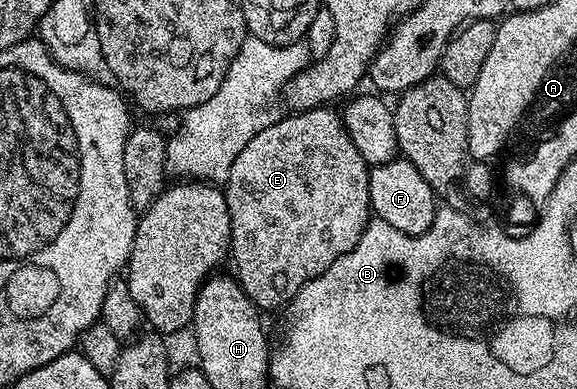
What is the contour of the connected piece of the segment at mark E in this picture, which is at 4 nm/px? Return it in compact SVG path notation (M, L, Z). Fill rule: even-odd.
M318 106L316 110L288 113L288 118L272 121L271 125L264 130L254 131L251 139L243 142L241 152L237 152L237 160L233 160L233 168L229 168L229 176L225 183L225 193L229 204L229 216L231 217L231 249L230 261L235 261L234 277L237 279L243 291L249 296L253 305L258 306L260 311L275 310L286 307L297 291L309 280L321 276L337 256L349 252L361 240L368 222L372 221L371 201L369 200L369 176L371 171L365 160L361 160L361 152L353 148L353 140L349 140L349 132L343 127L343 119L334 109L327 106Z

